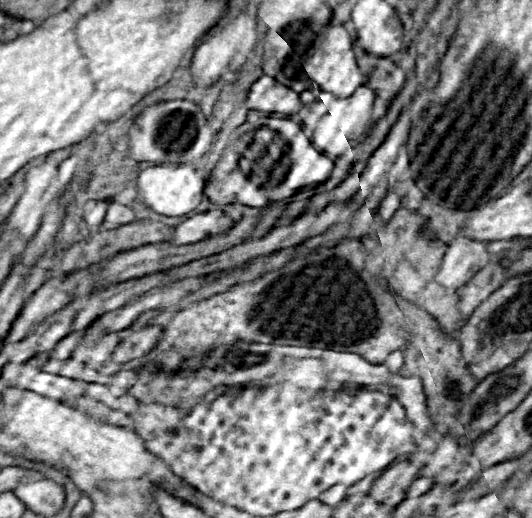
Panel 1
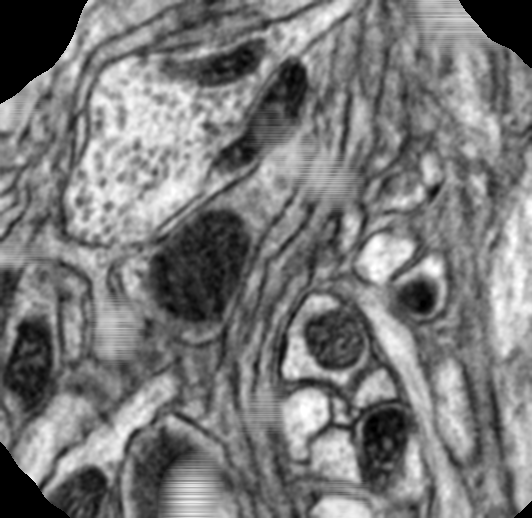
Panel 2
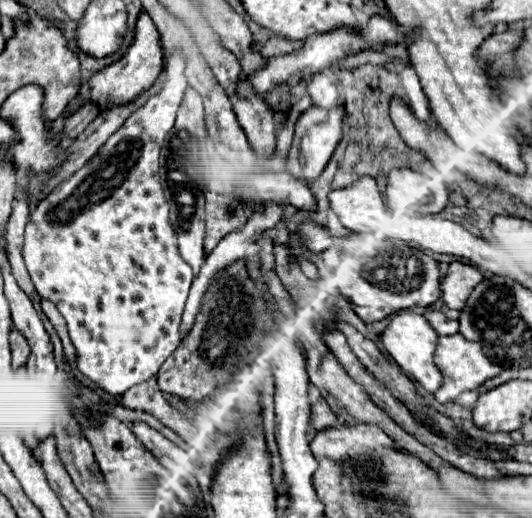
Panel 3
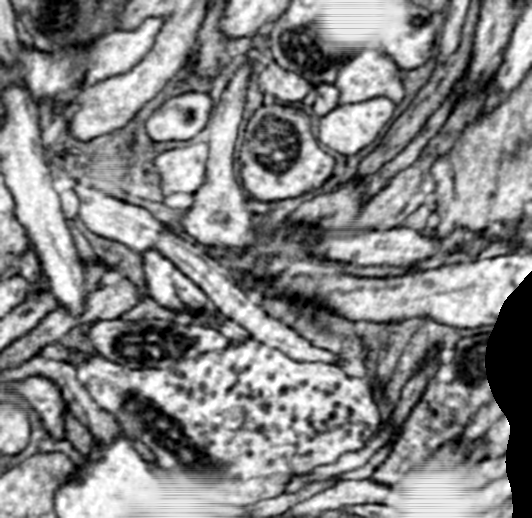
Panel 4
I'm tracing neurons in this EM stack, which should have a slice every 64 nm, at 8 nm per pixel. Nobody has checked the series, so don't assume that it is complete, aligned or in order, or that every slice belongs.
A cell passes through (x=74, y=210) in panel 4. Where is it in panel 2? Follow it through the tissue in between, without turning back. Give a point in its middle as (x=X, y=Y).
(x=431, y=167)

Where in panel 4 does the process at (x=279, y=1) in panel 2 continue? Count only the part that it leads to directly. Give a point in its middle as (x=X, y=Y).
(x=40, y=391)

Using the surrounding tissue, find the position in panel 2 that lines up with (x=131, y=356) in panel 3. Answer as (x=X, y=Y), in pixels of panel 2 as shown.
(x=111, y=218)

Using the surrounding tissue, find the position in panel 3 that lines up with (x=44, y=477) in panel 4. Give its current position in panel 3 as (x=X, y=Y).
(x=62, y=72)

